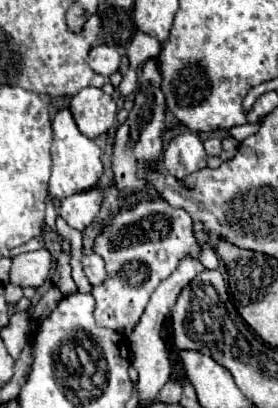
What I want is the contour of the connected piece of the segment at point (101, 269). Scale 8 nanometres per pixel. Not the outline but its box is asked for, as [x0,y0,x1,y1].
[83,254,105,284]

